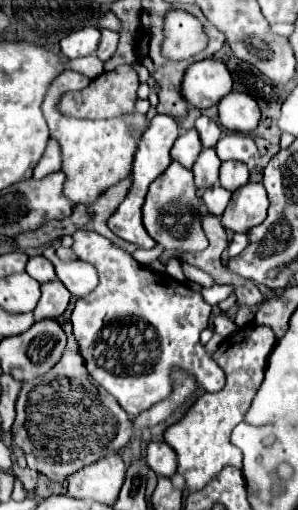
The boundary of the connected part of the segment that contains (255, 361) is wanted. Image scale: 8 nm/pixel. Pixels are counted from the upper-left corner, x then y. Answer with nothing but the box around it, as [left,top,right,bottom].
[165,323,277,491]

